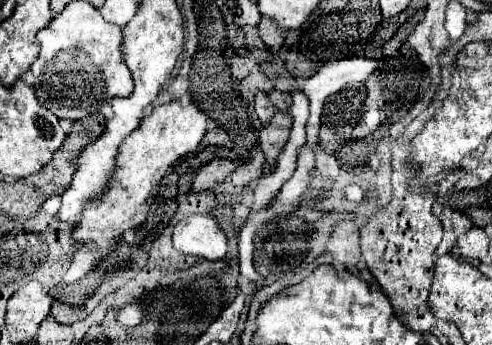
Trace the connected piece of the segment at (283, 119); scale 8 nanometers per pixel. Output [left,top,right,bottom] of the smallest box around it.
[260,111,292,167]

